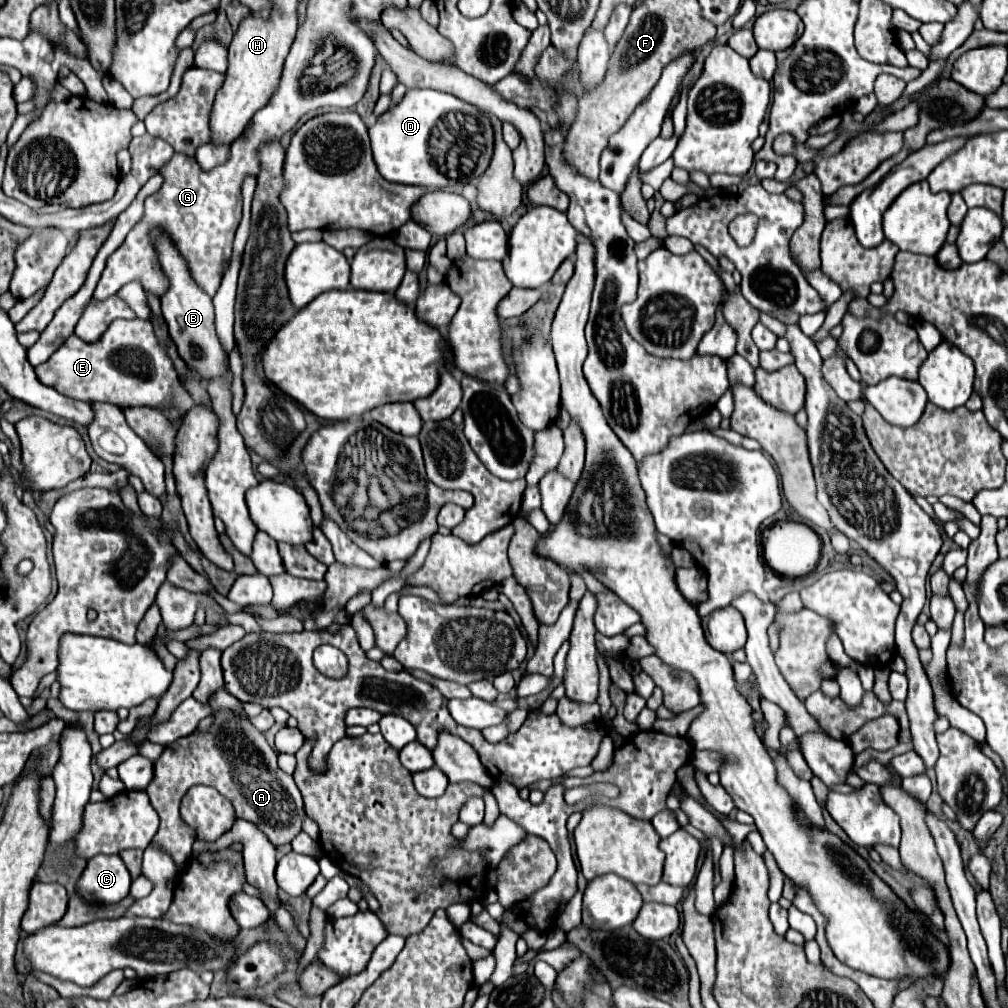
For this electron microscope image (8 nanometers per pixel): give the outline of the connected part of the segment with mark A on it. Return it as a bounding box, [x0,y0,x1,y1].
[146,709,306,865]

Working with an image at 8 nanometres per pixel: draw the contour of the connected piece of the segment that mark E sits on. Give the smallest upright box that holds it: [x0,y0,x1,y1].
[34,319,194,417]

